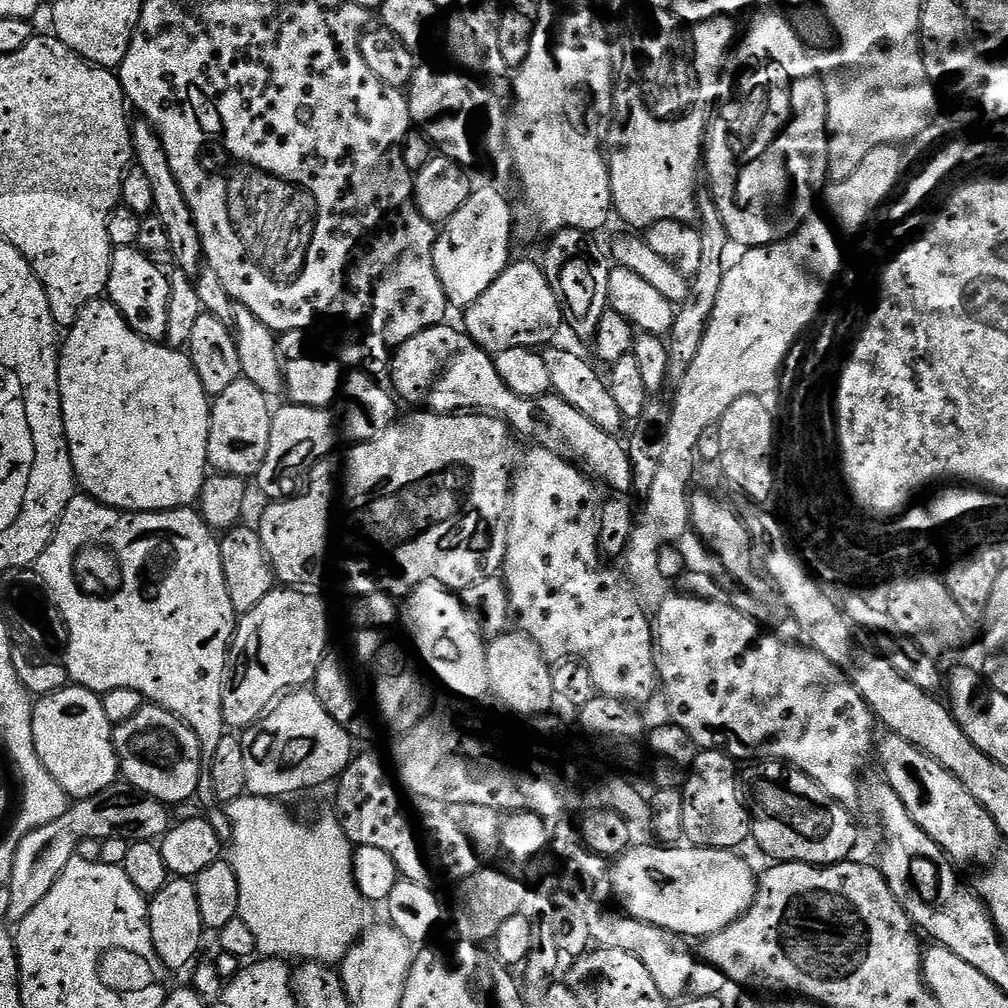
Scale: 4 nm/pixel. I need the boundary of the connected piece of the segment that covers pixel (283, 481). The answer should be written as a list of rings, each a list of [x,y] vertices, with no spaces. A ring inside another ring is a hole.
[[[285,403],[285,408],[272,412],[272,425],[262,466],[256,471],[254,483],[268,502],[283,502],[297,491],[296,475],[313,462],[327,457],[336,444],[336,420],[328,408],[307,408],[301,404]]]

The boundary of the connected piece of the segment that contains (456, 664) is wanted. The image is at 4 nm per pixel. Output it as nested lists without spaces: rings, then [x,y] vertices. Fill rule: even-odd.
[[[427,580],[419,584],[407,597],[406,607],[402,612],[403,623],[408,623],[408,632],[412,635],[412,644],[424,664],[452,692],[464,696],[460,698],[484,698],[492,688],[492,656],[488,653],[488,644],[484,641],[485,629],[481,621],[459,600],[457,593],[437,580]]]

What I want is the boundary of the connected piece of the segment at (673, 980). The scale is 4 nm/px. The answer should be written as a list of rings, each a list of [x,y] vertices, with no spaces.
[[[600,908],[597,912],[589,911],[587,913],[592,941],[601,948],[626,950],[630,954],[634,954],[634,958],[638,958],[642,962],[642,966],[646,966],[646,970],[650,970],[650,978],[654,978],[654,986],[658,986],[658,994],[662,994],[669,1002],[679,1001],[687,993],[690,986],[690,974],[694,974],[698,963],[697,957],[692,957],[692,952],[688,949],[689,941],[685,937],[676,936],[670,930],[659,928],[650,922],[642,922],[623,910],[615,911],[611,912],[608,908]]]

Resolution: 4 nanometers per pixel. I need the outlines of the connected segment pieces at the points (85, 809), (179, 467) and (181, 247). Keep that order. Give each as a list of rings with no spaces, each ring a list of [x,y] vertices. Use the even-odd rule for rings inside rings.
[[[117,782],[112,786],[108,787],[104,791],[100,791],[96,795],[91,795],[88,799],[82,799],[75,801],[59,818],[55,819],[54,822],[47,823],[46,826],[40,826],[35,828],[35,830],[28,833],[23,833],[20,838],[19,845],[16,847],[15,854],[12,856],[12,866],[11,872],[8,875],[8,883],[6,887],[10,890],[9,893],[9,909],[7,911],[7,918],[5,923],[10,926],[19,925],[21,921],[24,920],[26,914],[30,912],[49,893],[50,887],[54,884],[57,878],[60,876],[62,870],[65,869],[66,865],[70,864],[73,861],[73,856],[75,850],[78,850],[78,844],[76,848],[76,842],[103,842],[105,840],[127,840],[129,842],[150,842],[156,839],[159,839],[163,836],[170,827],[170,819],[168,820],[169,809],[161,804],[160,801],[155,801],[151,797],[146,797],[142,794],[136,792],[135,789],[132,789],[129,785]]]
[[[101,298],[82,306],[78,318],[67,329],[65,338],[58,348],[58,386],[60,387],[60,409],[64,423],[64,437],[68,443],[68,456],[72,460],[79,487],[93,500],[107,504],[110,508],[118,508],[121,512],[169,512],[172,508],[183,508],[197,503],[200,487],[206,479],[208,463],[208,414],[210,397],[202,390],[198,376],[190,366],[187,355],[183,351],[169,348],[167,343],[142,338],[124,321],[122,314],[108,299]]]
[[[133,123],[130,128],[132,151],[135,163],[142,170],[142,174],[146,174],[146,179],[150,182],[150,190],[154,194],[152,212],[160,219],[166,230],[168,252],[170,257],[172,256],[173,262],[176,263],[175,267],[185,274],[195,273],[201,267],[199,264],[202,264],[202,253],[200,250],[200,235],[196,230],[192,211],[170,170],[170,164],[166,158],[164,147],[161,145],[160,137],[156,135],[150,124],[139,123]]]

